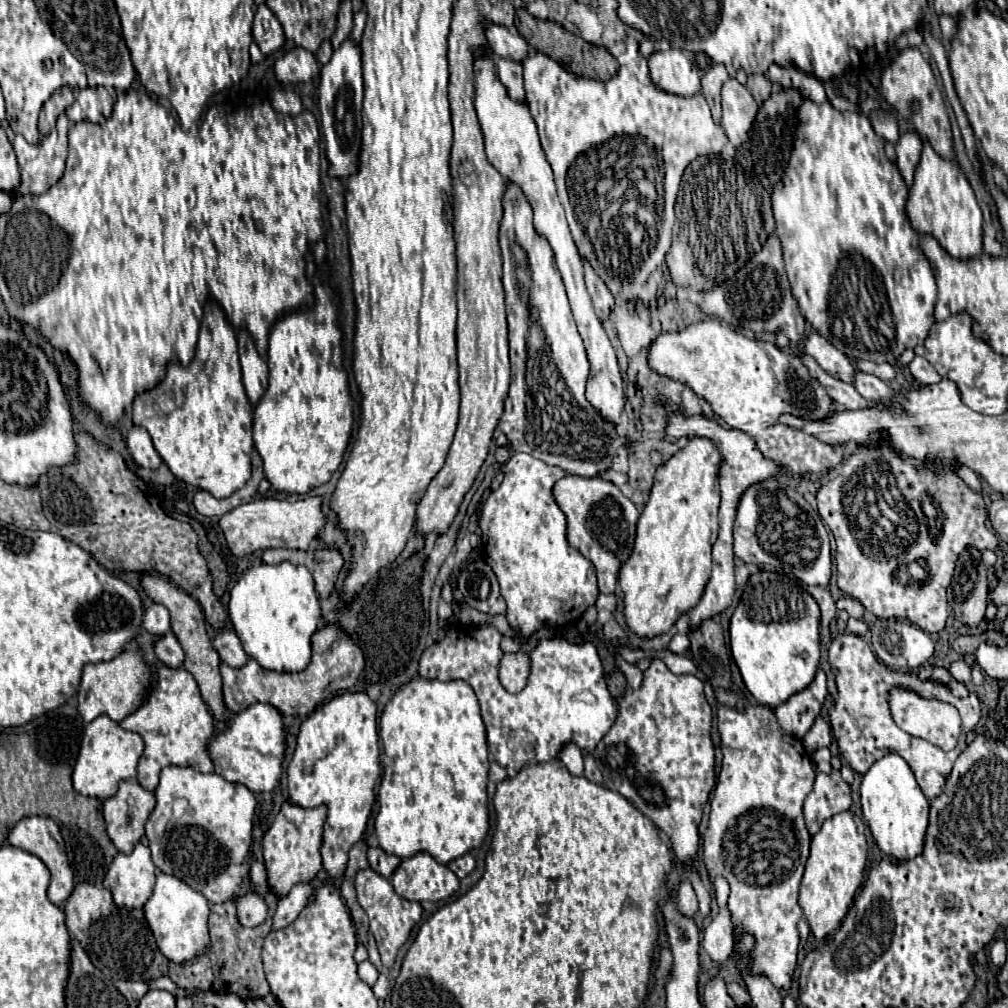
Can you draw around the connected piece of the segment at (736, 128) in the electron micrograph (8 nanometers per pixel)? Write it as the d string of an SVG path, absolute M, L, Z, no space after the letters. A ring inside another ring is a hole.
M735 78L727 80L721 90L723 96L723 120L721 126L725 128L729 142L733 146L741 146L749 140L749 130L757 116L757 102L749 94L745 86L741 86Z

